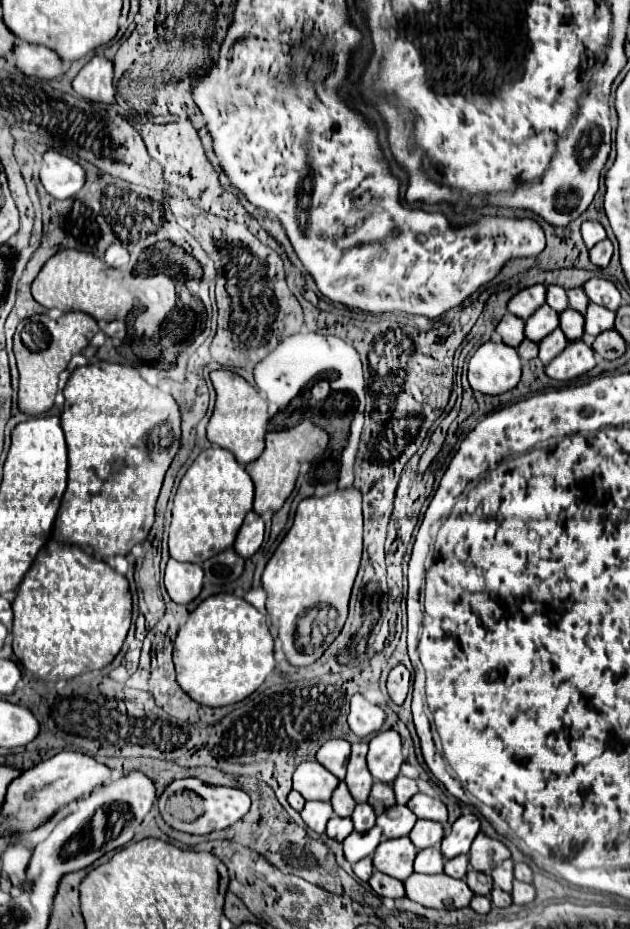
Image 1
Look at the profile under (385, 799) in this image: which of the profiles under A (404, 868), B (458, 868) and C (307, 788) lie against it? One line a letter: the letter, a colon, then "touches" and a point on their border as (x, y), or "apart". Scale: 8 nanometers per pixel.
A: apart
B: apart
C: apart

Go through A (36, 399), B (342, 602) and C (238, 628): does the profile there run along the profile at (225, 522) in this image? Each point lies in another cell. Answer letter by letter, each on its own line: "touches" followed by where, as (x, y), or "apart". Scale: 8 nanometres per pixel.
A: apart
B: apart
C: apart

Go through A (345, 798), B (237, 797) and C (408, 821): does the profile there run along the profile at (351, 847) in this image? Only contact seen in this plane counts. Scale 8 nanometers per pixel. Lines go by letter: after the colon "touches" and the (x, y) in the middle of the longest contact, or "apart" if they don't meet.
A: apart
B: apart
C: touches (380, 829)

